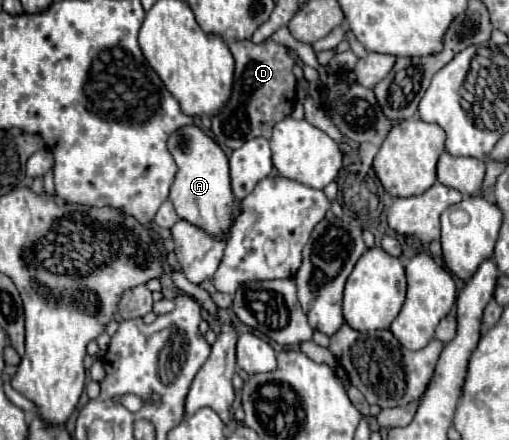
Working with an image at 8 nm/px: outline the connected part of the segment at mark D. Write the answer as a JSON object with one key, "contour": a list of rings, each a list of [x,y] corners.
{"contour":[[[250,40],[232,42],[230,52],[236,60],[234,86],[226,106],[212,116],[212,134],[218,144],[234,150],[246,140],[258,136],[270,138],[272,126],[290,116],[296,102],[296,78],[292,74],[294,60],[288,48],[274,40],[266,40],[262,44],[254,44]]]}

